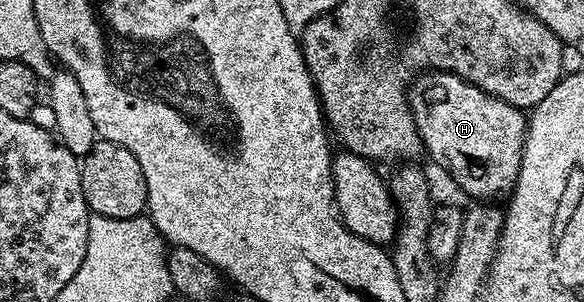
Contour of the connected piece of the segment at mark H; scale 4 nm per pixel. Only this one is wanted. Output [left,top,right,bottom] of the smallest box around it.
[409,71,528,202]

